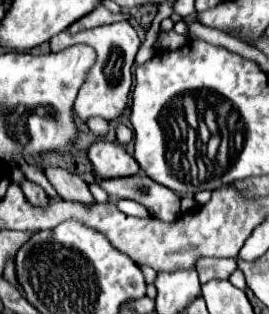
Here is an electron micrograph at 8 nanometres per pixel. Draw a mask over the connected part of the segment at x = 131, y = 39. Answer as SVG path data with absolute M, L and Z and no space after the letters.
M121 20L121 22L107 24L107 26L97 26L93 30L79 32L79 34L61 32L51 38L51 52L61 52L67 46L73 46L79 42L95 48L97 64L95 64L95 70L91 72L89 80L83 84L73 110L81 120L87 120L89 116L103 116L107 122L111 122L117 116L121 116L123 108L127 106L127 96L131 90L131 66L133 66L139 46L141 46L141 40L139 40L135 28L127 20Z

